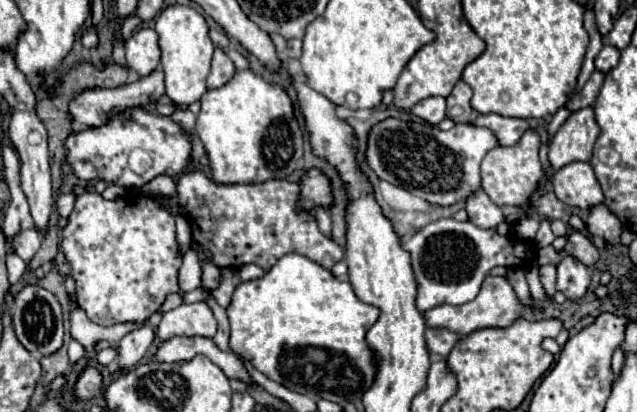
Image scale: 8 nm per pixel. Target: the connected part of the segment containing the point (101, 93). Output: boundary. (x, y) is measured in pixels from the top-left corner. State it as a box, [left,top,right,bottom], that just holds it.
[69,69,165,132]

